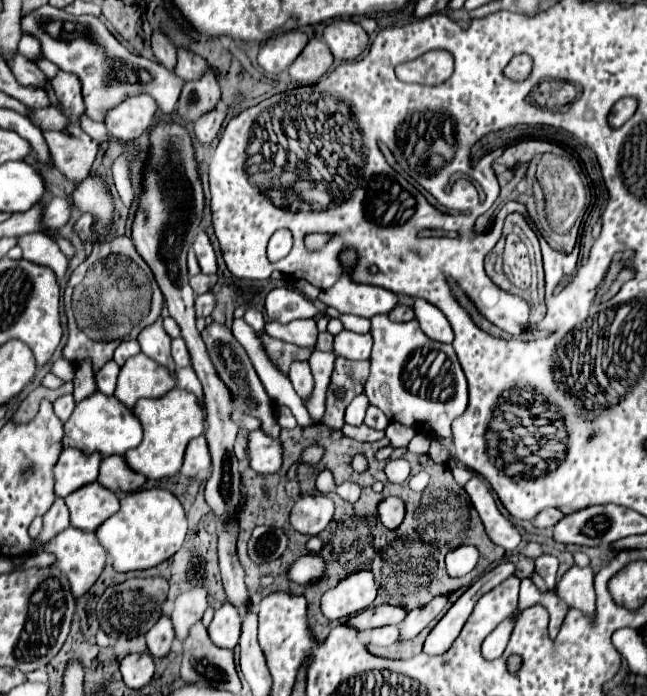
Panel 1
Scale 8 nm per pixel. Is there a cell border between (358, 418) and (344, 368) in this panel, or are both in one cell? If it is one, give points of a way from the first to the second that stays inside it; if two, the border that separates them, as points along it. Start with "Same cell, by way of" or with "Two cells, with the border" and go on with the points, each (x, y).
Two cells, with the border (345, 424), (345, 412), (348, 408), (348, 405), (350, 405), (350, 403), (354, 400), (354, 397), (357, 397), (358, 395), (361, 395), (364, 392)

